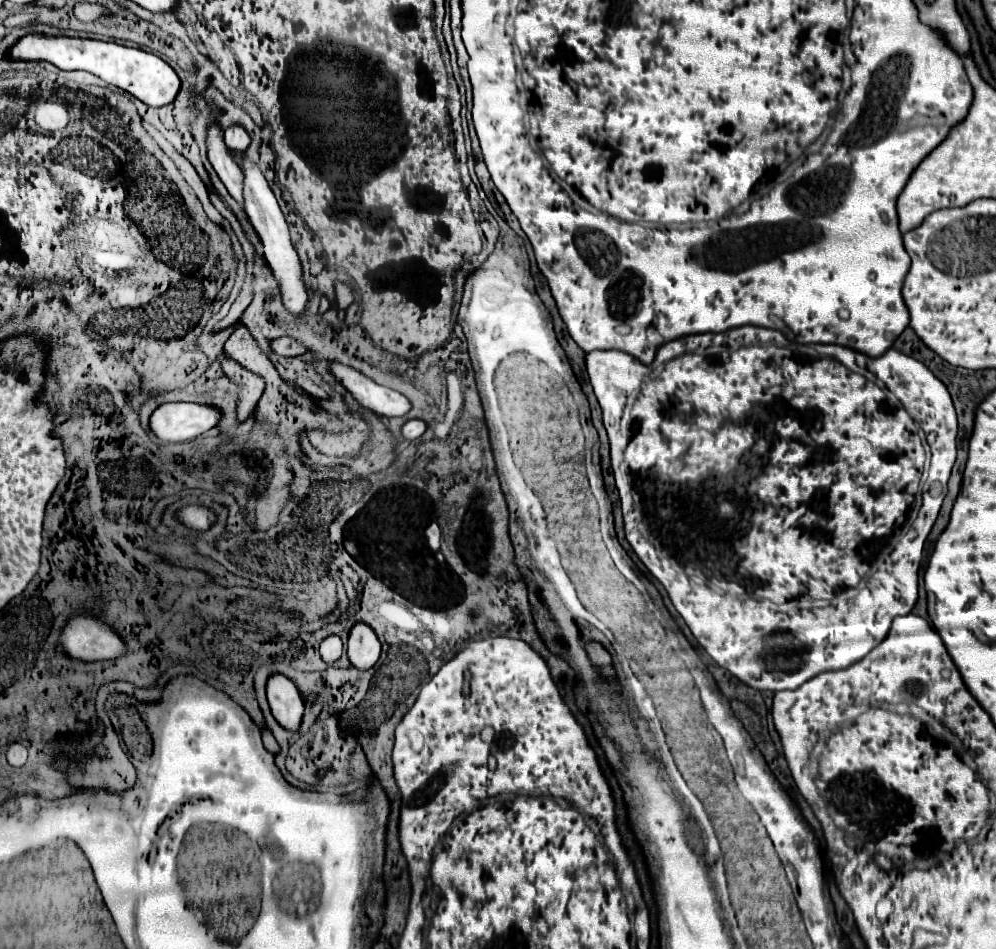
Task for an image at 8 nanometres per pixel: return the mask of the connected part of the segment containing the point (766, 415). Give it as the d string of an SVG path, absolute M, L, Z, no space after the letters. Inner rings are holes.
M735 328L735 340L731 340L731 348L735 348L735 352L719 352L719 356L703 356L703 352L683 352L683 356L671 356L671 360L665 362L665 354L659 354L659 358L651 366L647 366L621 350L593 350L587 354L589 382L593 386L593 392L599 400L599 404L601 404L603 424L605 424L605 430L609 434L609 442L611 442L611 468L613 468L613 476L615 476L621 506L623 506L627 542L631 544L631 548L635 550L639 560L647 566L647 570L665 586L673 606L677 608L677 612L681 614L681 618L685 620L685 624L689 626L689 630L693 632L693 636L701 644L701 648L721 668L727 668L733 676L737 676L747 686L751 686L755 690L771 690L771 692L795 690L803 682L811 680L813 676L817 676L821 672L843 670L843 668L855 664L867 652L871 652L879 642L883 642L887 638L895 616L905 616L913 610L913 606L917 602L917 584L919 584L917 580L919 580L919 564L921 564L923 544L937 520L943 496L947 491L947 480L951 476L951 468L953 468L957 457L957 414L953 408L953 402L951 402L951 394L949 394L947 386L941 380L937 380L935 374L925 364L921 364L919 360L915 360L911 356L905 356L903 352L897 352L895 348L887 350L879 358L865 356L865 368L869 372L873 372L880 381L885 382L887 389L887 396L885 396L881 386L877 386L875 382L869 382L863 374L847 368L847 366L859 366L859 362L855 360L855 356L857 356L855 352L851 352L843 346L835 346L835 344L823 344L823 348L811 348L811 356L801 356L801 346L809 346L809 344L789 342L777 330L763 328L763 332L739 332L739 328ZM741 454L745 454L743 464L741 464L741 458L735 458ZM727 458L739 462L745 470L743 470L743 478L729 482L731 486L721 486L721 480L717 482L717 472L721 466L725 466L723 460L727 460ZM925 462L927 470L931 470L927 482L939 484L941 488L937 492L931 492L931 490L923 492L919 516L913 522L911 530L903 536L903 528L901 533L900 528L909 520L916 496L921 492L921 472L923 472ZM667 504L689 504L689 516L685 514L685 516L675 516L675 520L667 520ZM887 538L891 538L891 554L887 556L887 560L875 561L873 564L871 560L873 558L877 560L877 552L885 546L883 540L887 542ZM781 542L785 542L785 550L779 548ZM736 588L745 590L744 599L735 598ZM785 636L795 638L795 640L791 644L787 644L783 640Z

